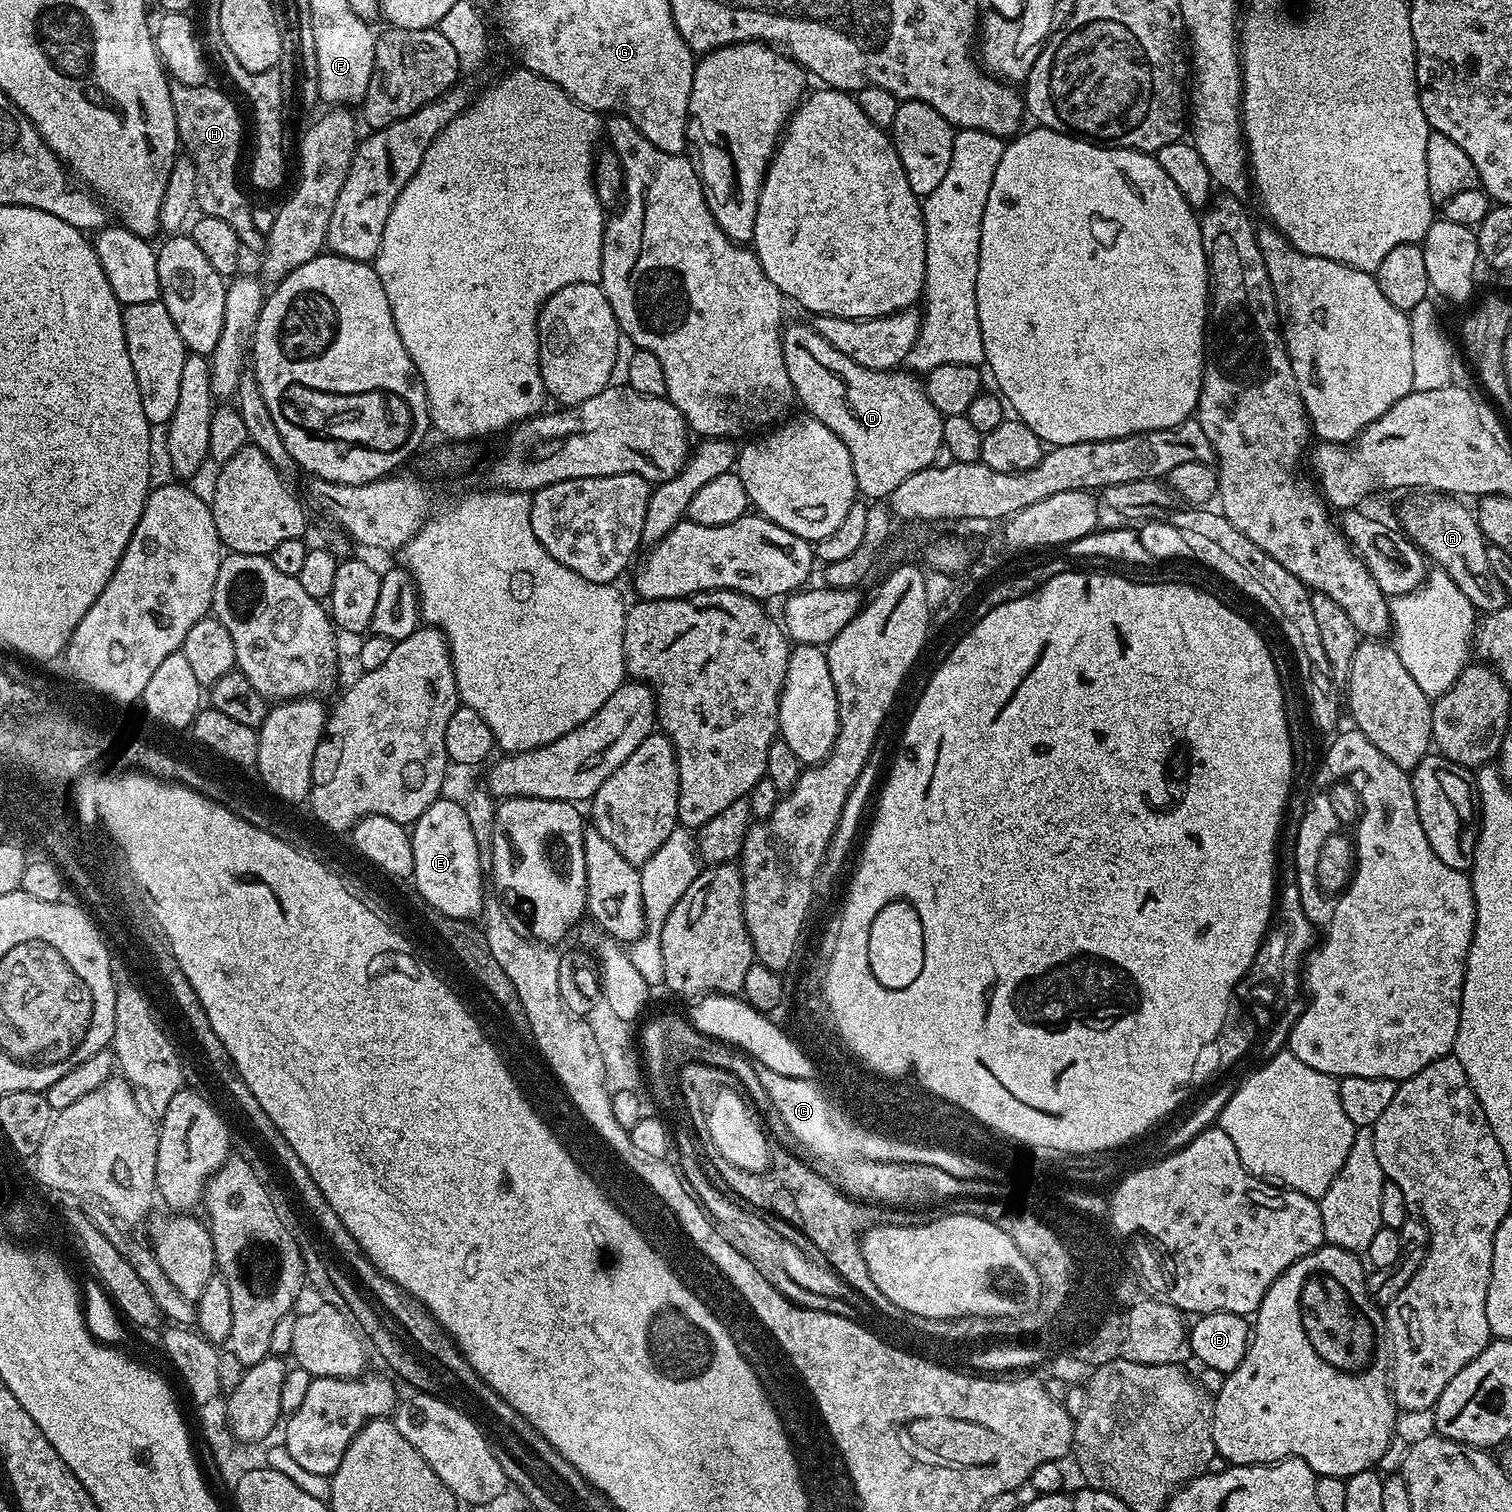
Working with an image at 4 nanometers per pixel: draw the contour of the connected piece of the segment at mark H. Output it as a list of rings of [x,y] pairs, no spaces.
[[[173,79],[168,84],[181,145],[196,168],[195,205],[203,215],[222,218],[233,226],[234,232],[239,236],[241,247],[260,256],[267,248],[267,235],[255,229],[252,202],[249,202],[236,182],[244,124],[233,100],[213,86],[186,86]]]

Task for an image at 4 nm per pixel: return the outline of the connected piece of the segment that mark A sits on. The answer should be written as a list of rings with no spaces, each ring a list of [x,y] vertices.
[[[1420,494],[1417,500],[1408,500],[1400,508],[1399,527],[1409,540],[1419,546],[1437,567],[1443,569],[1470,598],[1477,613],[1487,614],[1502,610],[1509,603],[1509,589],[1497,584],[1492,578],[1490,561],[1486,558],[1489,541],[1485,540],[1475,511],[1467,508],[1467,503],[1444,494]]]

